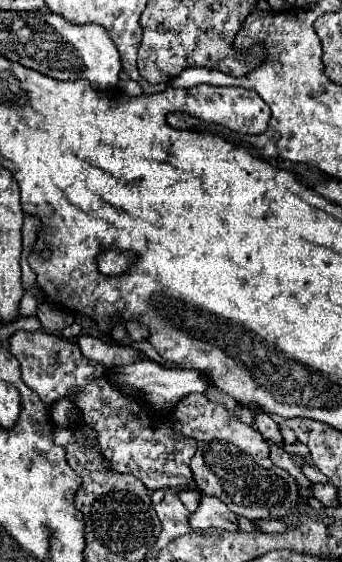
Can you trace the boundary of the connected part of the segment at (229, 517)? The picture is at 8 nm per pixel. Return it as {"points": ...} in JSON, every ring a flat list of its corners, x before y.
{"points":[[204,493,200,507,190,515,188,521,194,527,194,531,206,531,206,529,240,531,238,517,224,503,218,503,214,497,208,497]]}

